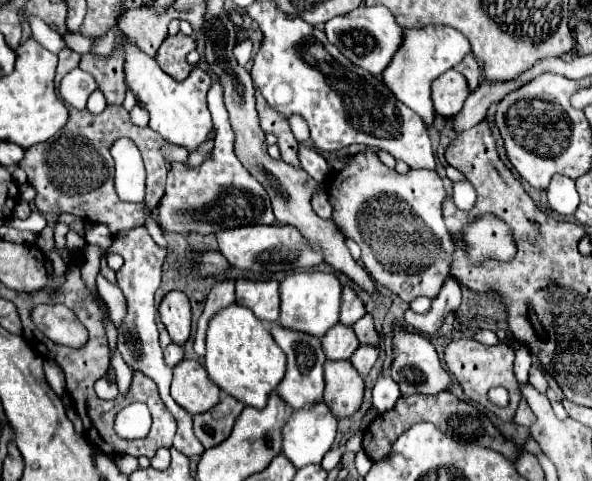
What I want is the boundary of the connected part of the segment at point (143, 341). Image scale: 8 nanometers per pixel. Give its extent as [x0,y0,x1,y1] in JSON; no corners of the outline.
[109,227,205,457]

